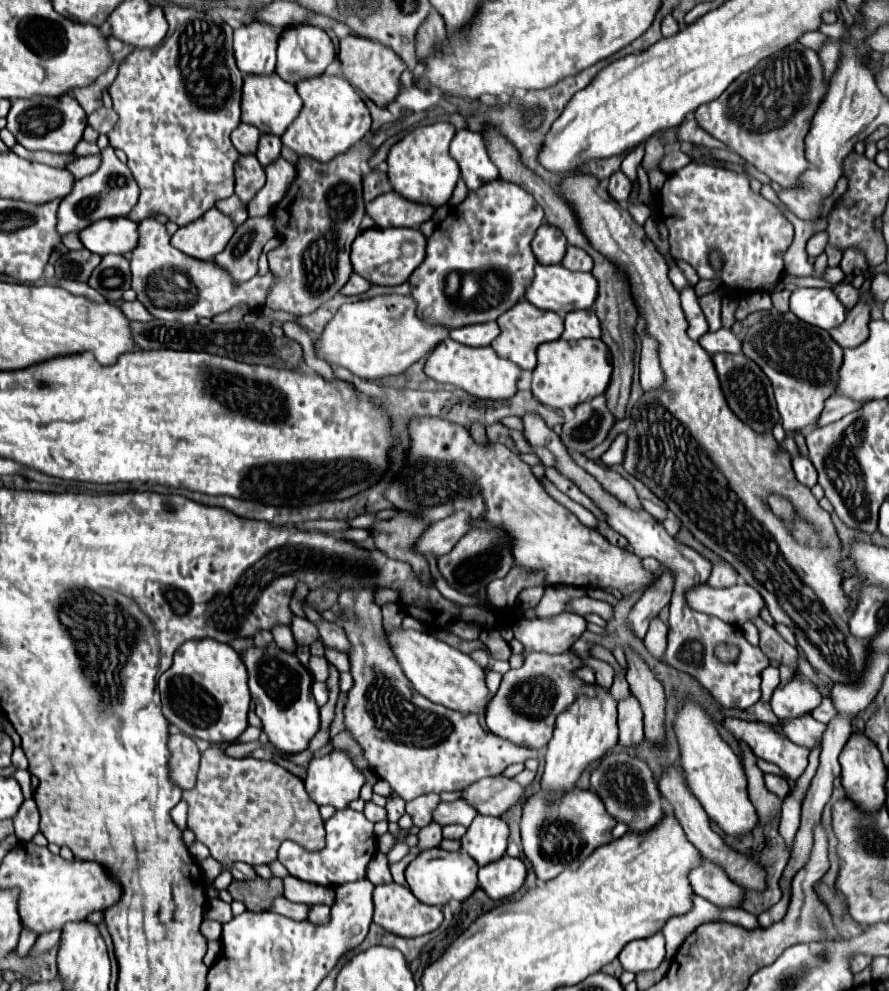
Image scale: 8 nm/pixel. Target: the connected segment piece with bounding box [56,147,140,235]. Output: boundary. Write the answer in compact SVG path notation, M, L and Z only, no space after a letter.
M112 147L104 149L100 153L100 157L102 157L100 167L92 175L78 179L74 183L74 191L60 203L58 225L56 225L56 231L60 235L80 231L80 229L88 227L90 223L104 219L104 217L126 217L132 211L132 207L136 205L140 189L130 173L130 169L124 163L120 163L120 159L114 155Z

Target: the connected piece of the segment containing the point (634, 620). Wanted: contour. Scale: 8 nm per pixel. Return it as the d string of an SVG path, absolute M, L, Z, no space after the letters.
M664 571L658 577L658 581L650 589L646 589L642 597L634 603L634 607L626 617L626 625L634 637L644 639L650 619L654 619L660 613L660 609L670 603L672 589L674 589L674 577L670 575L670 571Z

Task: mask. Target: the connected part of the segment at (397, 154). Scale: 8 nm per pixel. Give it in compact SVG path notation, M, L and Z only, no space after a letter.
M438 121L432 125L416 127L396 145L392 145L386 163L388 163L388 181L392 183L394 193L420 205L430 207L446 205L456 187L456 181L460 179L458 165L448 153L448 145L454 133L456 133L454 125L450 125L448 121Z

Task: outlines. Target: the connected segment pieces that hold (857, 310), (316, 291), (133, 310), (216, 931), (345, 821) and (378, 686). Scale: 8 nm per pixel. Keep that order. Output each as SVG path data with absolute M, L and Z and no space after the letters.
M858 301L852 311L848 311L846 321L840 327L830 329L832 339L842 347L856 347L868 337L868 323L870 323L870 303L868 301Z
M368 133L356 147L334 157L330 163L300 157L298 175L274 209L276 231L282 243L268 253L270 271L278 275L278 283L272 287L266 307L292 315L308 315L332 299L352 275L350 245L360 233L360 221L366 215L360 163L372 157L368 147L372 135Z
M132 301L132 303L122 303L122 311L130 321L152 321L154 317L144 309L144 305L140 305L140 301Z
M202 921L200 933L202 933L208 941L216 941L216 939L220 939L220 929L222 929L222 925L216 923L216 921Z
M342 809L336 811L330 819L324 821L326 825L326 847L324 851L308 853L306 849L300 849L300 845L292 841L284 841L278 851L278 861L290 871L292 877L326 885L326 887L338 887L350 881L360 881L366 877L366 867L376 853L376 835L372 831L372 823L364 817L364 813L358 813L354 809Z
M348 589L340 591L338 605L340 609L346 609L354 613L354 623L342 621L342 627L348 633L348 639L352 643L350 651L350 665L352 665L352 677L354 687L348 693L348 703L344 707L346 717L346 729L352 733L352 737L362 745L364 755L370 763L370 771L390 783L390 787L404 799L416 799L426 793L442 793L442 791L460 791L468 785L484 779L500 775L508 765L512 763L524 763L530 757L538 757L534 749L524 749L514 745L512 741L506 741L488 729L484 729L478 723L478 717L464 715L464 713L452 713L452 709L444 709L442 705L436 705L416 693L402 673L394 653L388 647L384 629L382 629L382 615L380 607L374 603L376 589L354 589L354 593L348 593Z

